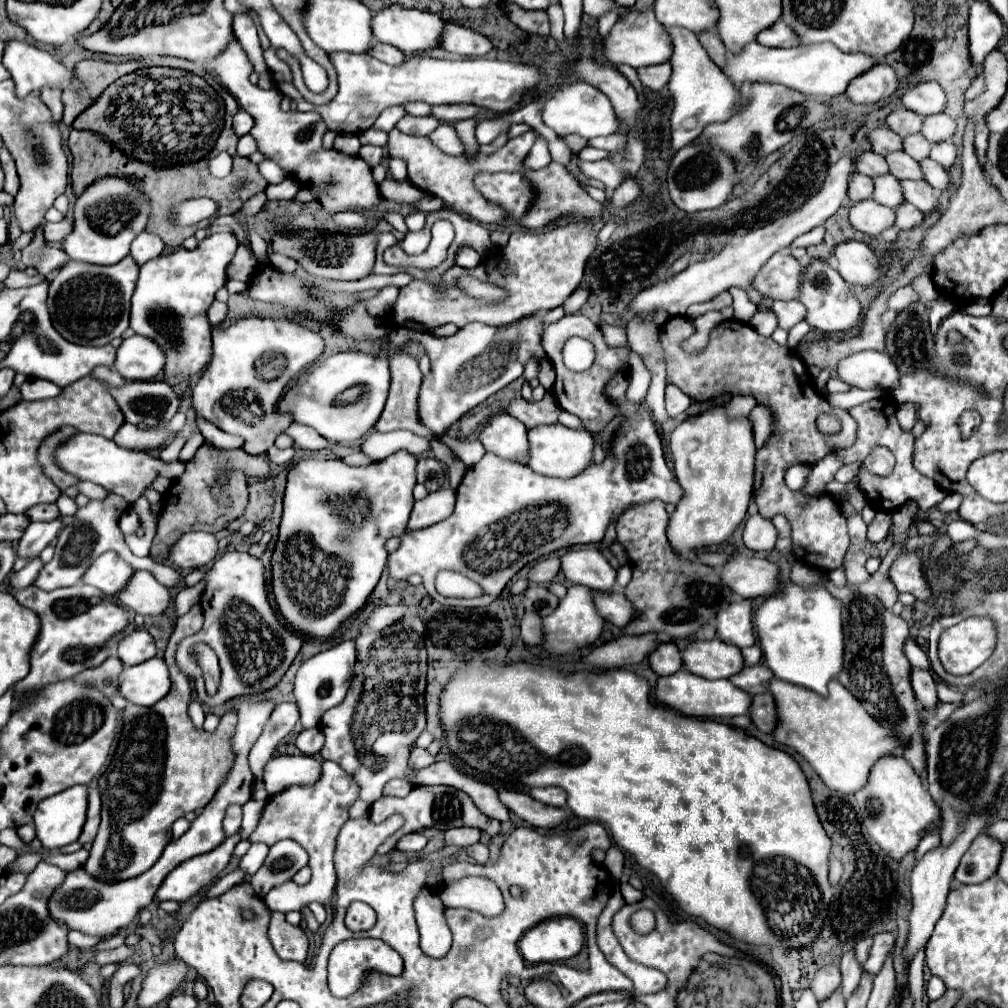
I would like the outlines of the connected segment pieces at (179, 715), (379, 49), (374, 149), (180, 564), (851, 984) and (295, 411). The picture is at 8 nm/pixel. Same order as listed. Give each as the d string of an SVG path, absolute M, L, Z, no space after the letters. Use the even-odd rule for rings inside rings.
M194 604L176 620L164 656L172 674L168 696L152 708L130 704L124 710L124 730L118 750L106 772L98 778L102 824L84 866L100 880L118 882L152 868L172 840L172 824L188 812L202 810L220 784L224 784L232 768L232 748L228 748L228 740L236 730L236 710L230 710L220 718L220 726L214 734L196 730L188 716L188 704L192 700L190 678L176 666L174 658L180 640L196 634L202 628L202 620L200 604Z
M380 42L374 44L374 48L370 50L370 54L372 54L374 58L386 62L386 64L392 64L392 66L402 64L402 60L406 60L406 54L404 54L404 52L400 52L398 48L394 48L394 46L390 46L390 44L380 44Z
M368 144L368 146L362 146L362 148L360 148L360 158L366 160L372 168L380 164L382 156L384 156L384 148L382 148L382 146L372 146L372 144Z
M188 532L180 536L176 544L170 546L166 560L180 570L196 570L208 564L218 550L218 542L214 534L208 532Z
M848 950L848 954L842 956L840 970L842 970L842 994L848 998L856 990L862 976L862 968L854 956L854 950Z
M340 352L314 364L314 370L300 374L298 382L284 394L278 412L288 412L294 422L314 428L332 444L356 442L366 436L380 418L388 386L390 370L386 358L374 358L364 352ZM348 388L352 388L354 394L360 394L356 402L346 404L338 400L338 396Z

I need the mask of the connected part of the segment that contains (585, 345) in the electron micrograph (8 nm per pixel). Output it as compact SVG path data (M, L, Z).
M579 337L570 338L562 351L565 365L573 371L583 371L589 368L595 358L593 345Z

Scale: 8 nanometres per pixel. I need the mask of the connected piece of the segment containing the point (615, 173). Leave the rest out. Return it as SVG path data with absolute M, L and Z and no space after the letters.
M628 134L626 148L630 152L624 158L616 154L612 160L600 160L600 162L578 160L578 168L586 178L604 182L606 190L613 192L624 182L626 176L636 177L644 162L644 146L636 140L634 134Z

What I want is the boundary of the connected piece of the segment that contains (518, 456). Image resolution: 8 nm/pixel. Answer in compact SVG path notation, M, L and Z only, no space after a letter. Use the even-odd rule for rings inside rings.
M500 412L484 424L480 432L480 442L486 452L492 452L504 460L516 464L528 464L528 428L520 424L520 420L508 416L508 412Z

